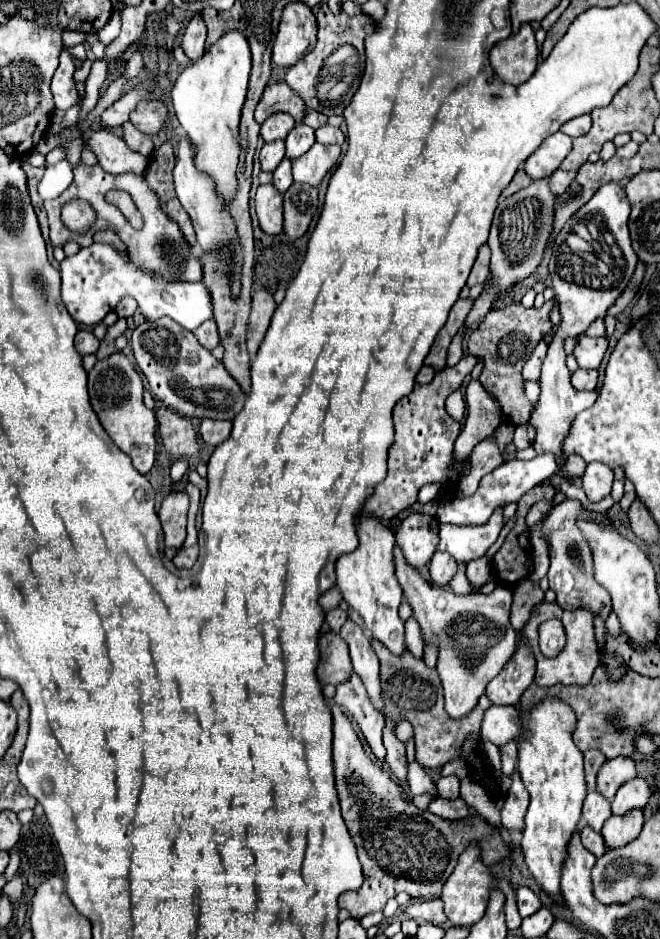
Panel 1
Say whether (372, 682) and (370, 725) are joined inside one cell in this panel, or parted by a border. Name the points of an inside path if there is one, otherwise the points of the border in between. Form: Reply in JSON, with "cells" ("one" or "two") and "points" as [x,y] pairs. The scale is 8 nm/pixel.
{"cells":"two","points":[[353,673],[356,673],[357,677],[361,678],[369,701],[374,705],[377,713],[380,713],[381,717],[387,720]]}

